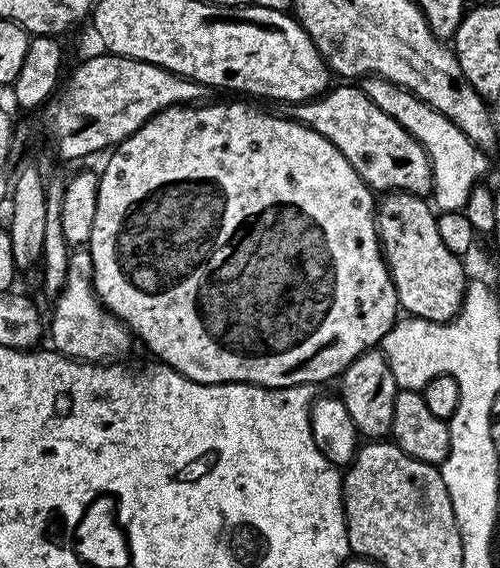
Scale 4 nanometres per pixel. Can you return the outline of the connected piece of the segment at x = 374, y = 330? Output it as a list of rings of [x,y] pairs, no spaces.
[[[244,100],[221,101],[218,105],[210,103],[194,103],[192,105],[173,105],[170,109],[159,111],[139,131],[135,131],[126,141],[121,142],[108,154],[109,162],[105,165],[105,170],[100,170],[97,182],[99,183],[99,199],[95,203],[95,223],[91,226],[91,235],[87,252],[91,255],[93,263],[93,289],[97,292],[97,298],[101,304],[109,310],[113,316],[118,317],[125,324],[125,328],[130,334],[145,343],[146,347],[154,353],[158,362],[164,363],[176,373],[181,373],[187,379],[195,383],[207,383],[208,385],[222,385],[232,381],[242,381],[248,385],[261,385],[265,389],[282,389],[292,385],[312,385],[316,386],[317,381],[329,381],[340,378],[344,370],[361,353],[368,353],[374,347],[380,346],[382,339],[391,331],[399,320],[399,306],[397,303],[397,292],[395,283],[389,274],[389,267],[385,263],[385,254],[381,248],[381,240],[377,238],[377,205],[375,204],[374,190],[370,189],[363,179],[347,163],[343,151],[335,147],[335,143],[330,143],[319,135],[319,131],[311,131],[311,127],[301,125],[299,122],[290,119],[288,116],[276,117],[273,113],[264,113],[261,109],[256,109],[253,105],[244,105]]]

